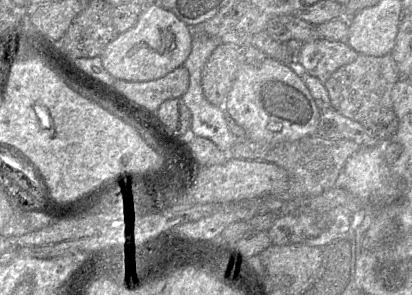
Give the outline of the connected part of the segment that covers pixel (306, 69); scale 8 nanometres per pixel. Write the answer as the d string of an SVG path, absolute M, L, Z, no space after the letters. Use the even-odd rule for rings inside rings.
M316 39L303 43L296 56L296 68L324 83L336 70L353 62L358 55L347 42Z

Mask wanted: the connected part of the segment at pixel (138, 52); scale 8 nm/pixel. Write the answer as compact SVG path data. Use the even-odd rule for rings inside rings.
M158 3L145 5L136 24L120 33L101 53L104 69L116 80L146 82L183 66L192 50L193 30Z

